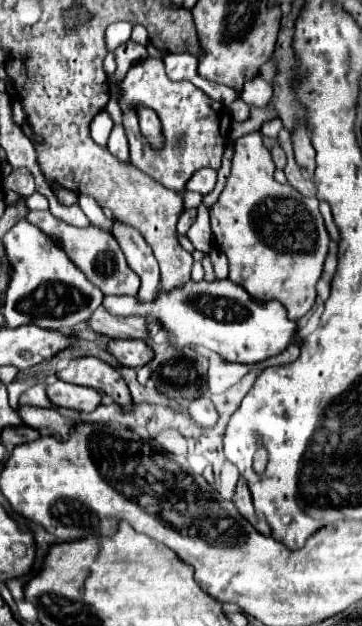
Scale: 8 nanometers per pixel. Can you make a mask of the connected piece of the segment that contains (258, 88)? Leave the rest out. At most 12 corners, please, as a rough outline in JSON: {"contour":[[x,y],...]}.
{"contour":[[261,79],[243,87],[249,107],[267,107],[273,87]]}

